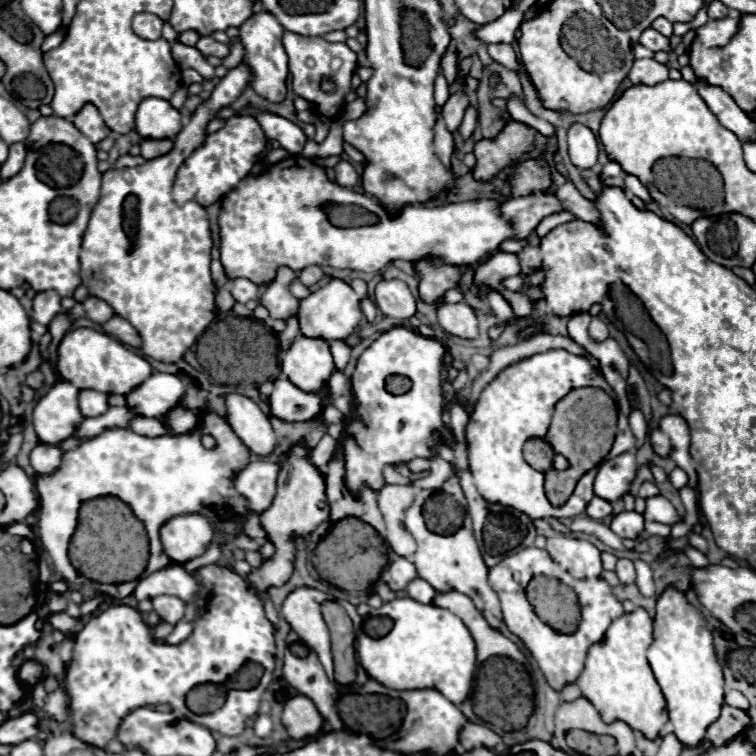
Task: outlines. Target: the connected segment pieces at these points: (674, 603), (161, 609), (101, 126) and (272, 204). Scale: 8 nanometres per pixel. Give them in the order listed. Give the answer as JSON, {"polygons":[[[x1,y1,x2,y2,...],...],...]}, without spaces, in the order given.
{"polygons":[[[666,589,662,593,662,597,658,599,656,619,654,619,654,643,648,649,648,661,650,661,652,671,654,671,660,687,662,687,664,697,666,697,668,711,670,711,672,733,688,749,694,749,694,747,702,745,702,741,706,739,706,729,720,717,720,711,722,711,724,677,722,677,722,669,720,669,720,665,716,661,716,655,714,655,712,635,704,627,702,615,686,601,684,593,680,593,676,589]],[[160,595,152,599,154,611,158,613,158,617,170,625,176,625,182,615,184,615,184,601,178,597,170,597,170,595]],[[86,103,86,105,72,117,72,123,74,123,84,135,88,135,88,139,90,139,92,143,102,141,102,139,108,137,108,133,110,133,110,129,106,127,106,123,104,123,104,119,100,117,98,109,96,109,92,103]],[[292,155,282,163,272,165,260,177,248,175,242,187,222,201,220,261,230,279,246,277,256,285,272,281,280,265,288,265,294,271,302,271,308,265,330,265,368,273,376,273,396,259,406,259,412,263,422,259,436,259,444,265,470,265,488,255,490,251,494,251,504,239,512,237,512,227,508,221,502,219,498,207,500,207,498,201,482,199,474,203,472,201,442,203,438,207,404,205,398,213,388,213,386,207,380,205,380,201,376,199,372,201,372,197,368,197,366,193,356,193,352,189,340,187,338,183,328,181,324,169,318,167,314,161,304,159,302,155]]]}

